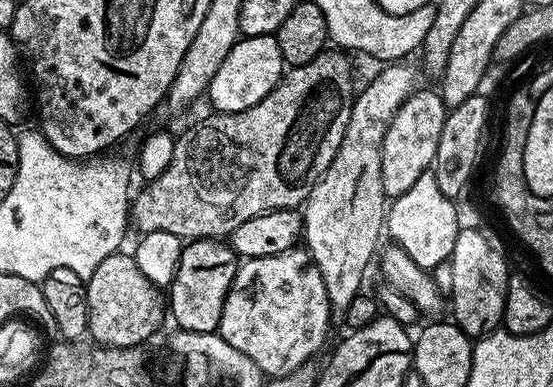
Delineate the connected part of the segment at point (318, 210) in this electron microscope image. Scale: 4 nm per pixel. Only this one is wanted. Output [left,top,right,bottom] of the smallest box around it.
[302,61,418,313]

